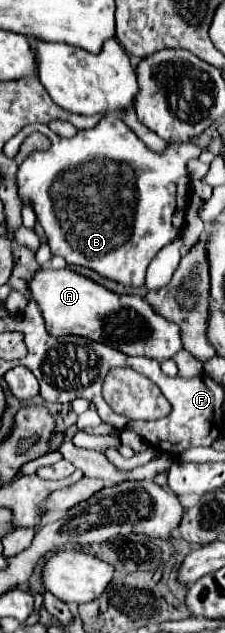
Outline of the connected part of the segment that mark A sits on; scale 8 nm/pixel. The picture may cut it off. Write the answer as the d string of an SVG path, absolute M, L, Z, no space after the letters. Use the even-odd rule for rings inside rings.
M41 267L27 279L27 287L31 299L43 311L49 335L87 337L91 341L119 349L125 355L143 355L157 361L171 359L181 349L179 327L175 323L159 319L143 297L115 295L69 269L55 271Z

